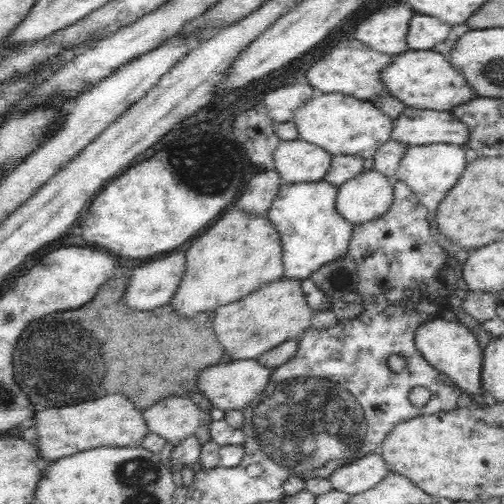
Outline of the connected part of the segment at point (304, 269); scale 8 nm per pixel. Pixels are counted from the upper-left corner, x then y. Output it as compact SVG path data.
M325 181L282 183L274 202L267 211L268 221L278 231L283 250L283 277L310 279L324 263L344 256L348 252L352 227L336 211L338 186Z

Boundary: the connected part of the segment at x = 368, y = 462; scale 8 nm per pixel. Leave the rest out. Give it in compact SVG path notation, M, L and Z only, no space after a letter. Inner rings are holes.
M372 452L358 457L356 462L348 462L344 466L338 466L329 481L334 490L346 494L360 494L374 488L389 470L386 461L379 452Z

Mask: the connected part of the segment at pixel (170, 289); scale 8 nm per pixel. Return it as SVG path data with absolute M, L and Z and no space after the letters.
M185 251L136 266L123 294L124 302L132 310L152 310L168 304L184 278L185 268Z

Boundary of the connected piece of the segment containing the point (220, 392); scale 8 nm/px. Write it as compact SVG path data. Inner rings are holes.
M256 359L218 363L200 372L197 376L197 391L206 396L214 408L241 410L266 388L271 372L272 369L262 366Z

